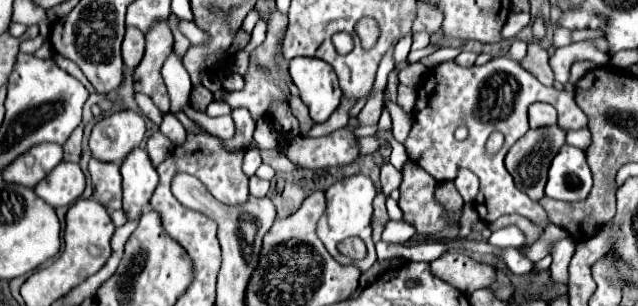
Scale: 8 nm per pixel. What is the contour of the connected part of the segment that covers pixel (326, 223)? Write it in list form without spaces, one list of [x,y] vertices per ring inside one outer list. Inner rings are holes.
[[[367,177],[341,179],[341,181],[337,181],[335,185],[331,185],[325,191],[327,209],[325,209],[325,215],[321,215],[321,219],[317,223],[317,237],[323,241],[325,249],[331,253],[331,257],[337,259],[341,265],[355,265],[361,271],[367,271],[377,261],[375,245],[373,245],[373,239],[371,239],[371,213],[373,213],[373,207],[371,207],[373,199],[371,197],[375,197],[375,195],[377,195],[375,185]],[[347,237],[359,237],[359,239],[365,241],[365,245],[367,245],[367,259],[363,259],[363,261],[351,261],[349,257],[341,255],[337,251],[337,243],[343,241],[343,239],[347,239]]]

